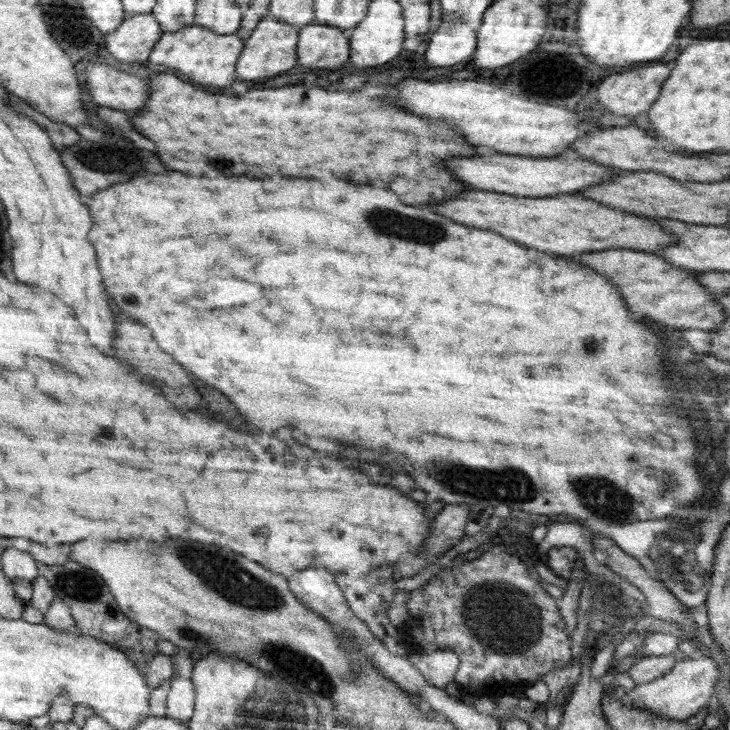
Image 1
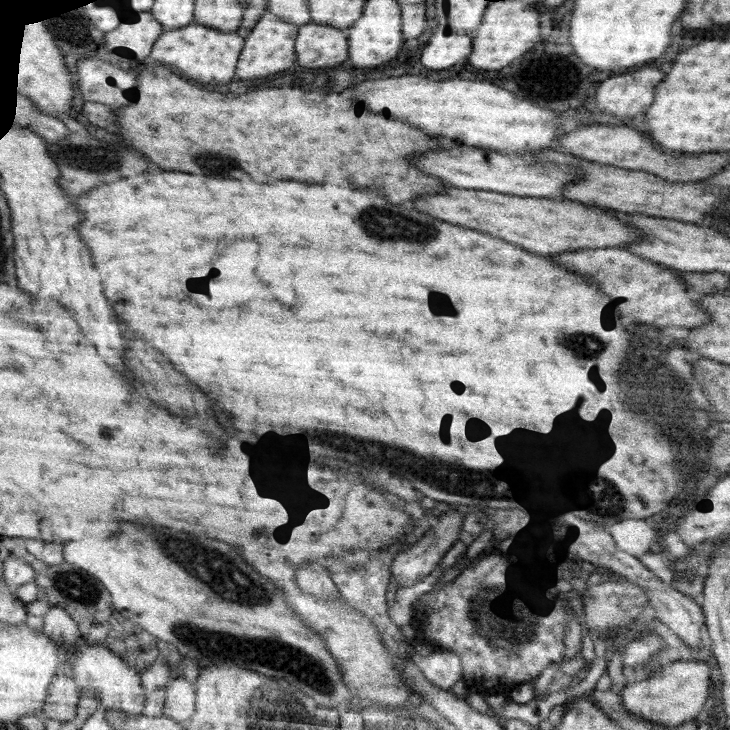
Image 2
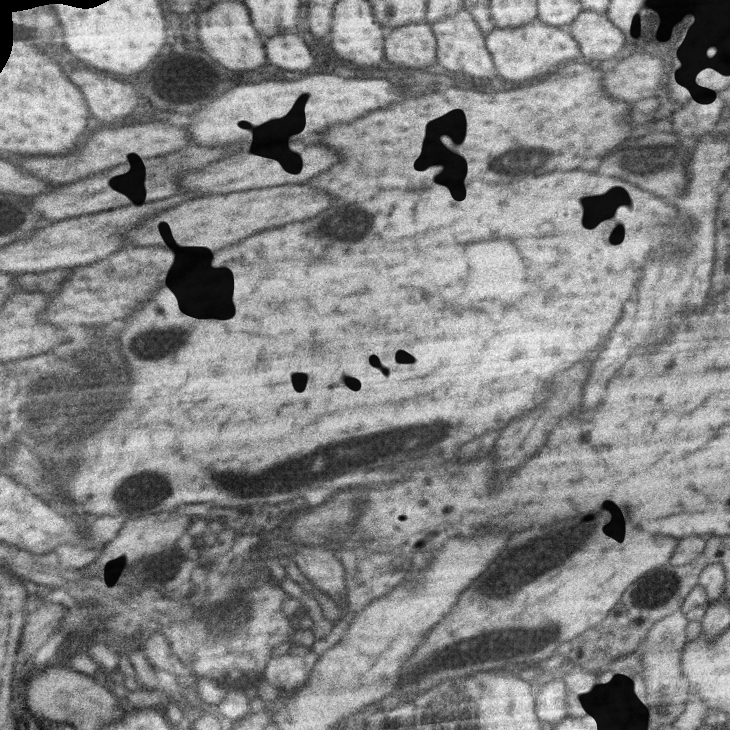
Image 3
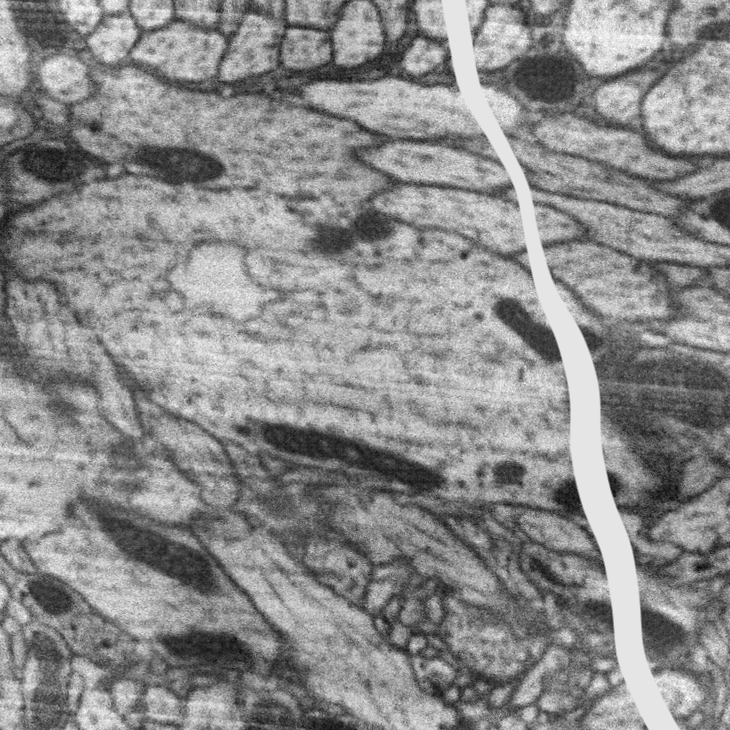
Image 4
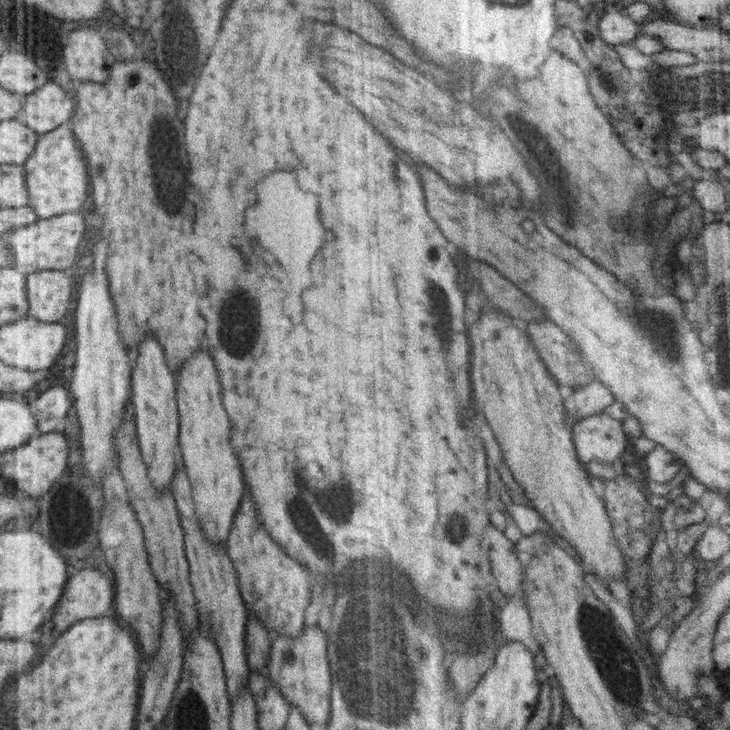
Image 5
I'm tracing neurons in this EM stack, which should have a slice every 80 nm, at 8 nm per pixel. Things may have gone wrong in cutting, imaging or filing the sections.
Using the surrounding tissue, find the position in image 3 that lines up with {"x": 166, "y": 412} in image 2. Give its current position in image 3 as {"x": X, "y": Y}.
{"x": 563, "y": 412}

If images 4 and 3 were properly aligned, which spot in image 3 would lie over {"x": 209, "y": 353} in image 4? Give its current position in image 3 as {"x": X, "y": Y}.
{"x": 505, "y": 349}

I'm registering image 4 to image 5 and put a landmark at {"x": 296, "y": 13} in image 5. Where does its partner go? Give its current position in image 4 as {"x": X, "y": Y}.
{"x": 1, "y": 279}

